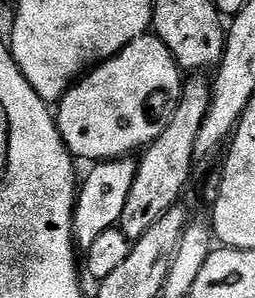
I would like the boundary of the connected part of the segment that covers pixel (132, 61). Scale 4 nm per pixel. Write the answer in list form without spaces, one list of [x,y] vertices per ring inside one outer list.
[[[154,33],[137,37],[114,57],[88,70],[59,100],[57,122],[61,137],[66,141],[71,154],[79,161],[134,156],[146,149],[154,139],[161,137],[161,133],[165,133],[165,129],[173,121],[173,113],[177,113],[184,82],[184,72],[173,53],[169,53],[165,41],[158,39]]]

